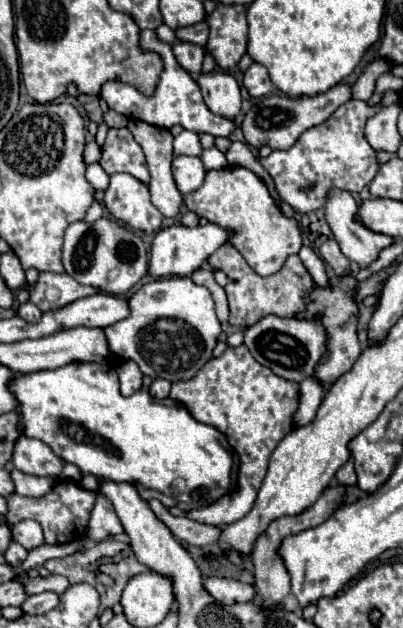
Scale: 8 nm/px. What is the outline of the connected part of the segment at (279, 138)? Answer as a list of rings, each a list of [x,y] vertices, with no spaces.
[[[343,84],[327,90],[325,94],[317,94],[317,96],[301,96],[301,98],[267,96],[253,104],[253,108],[245,114],[241,128],[243,128],[247,144],[251,144],[253,148],[271,146],[273,150],[287,150],[297,142],[297,138],[305,130],[325,122],[347,100],[351,100],[351,86],[343,86]]]

